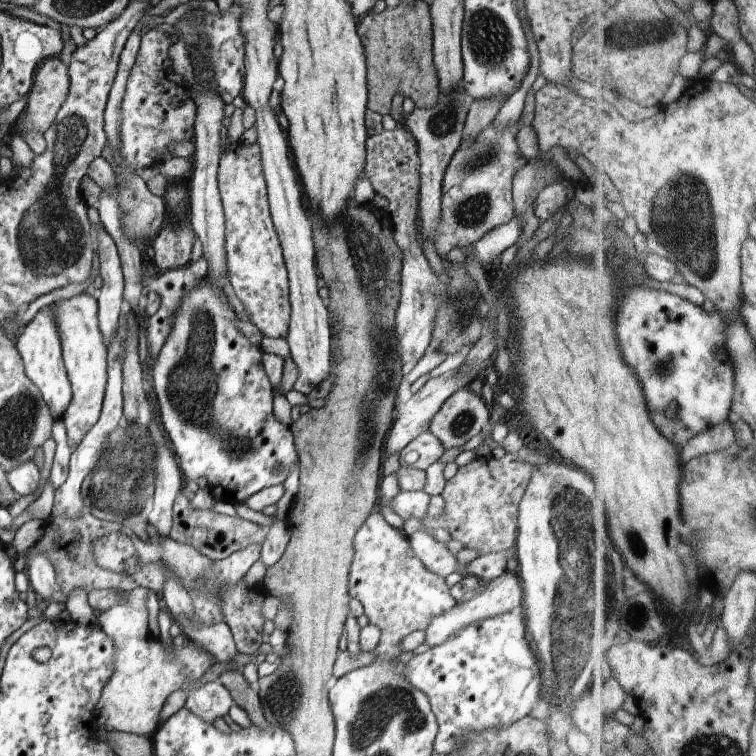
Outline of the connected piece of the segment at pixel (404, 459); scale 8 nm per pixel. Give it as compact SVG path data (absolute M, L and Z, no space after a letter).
M429 430L414 438L401 451L399 462L402 468L426 470L444 454L446 448Z

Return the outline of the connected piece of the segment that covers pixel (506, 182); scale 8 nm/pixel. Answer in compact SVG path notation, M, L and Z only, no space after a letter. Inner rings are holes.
M517 123L506 128L488 124L472 142L466 140L466 145L461 142L452 156L442 180L440 224L435 242L440 256L446 256L456 246L478 242L486 232L514 218L513 178L527 164L516 143L516 132Z

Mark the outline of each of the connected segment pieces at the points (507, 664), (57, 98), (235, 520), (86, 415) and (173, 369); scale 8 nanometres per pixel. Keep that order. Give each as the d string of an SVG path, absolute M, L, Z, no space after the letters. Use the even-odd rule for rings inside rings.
M520 610L486 618L458 630L444 644L414 656L413 661L404 665L404 676L410 684L414 684L414 688L428 696L438 722L433 752L444 755L460 750L464 746L464 736L470 732L482 732L486 728L508 728L528 716L534 704L542 698L542 670L527 638L525 616Z
M48 57L37 68L29 101L25 108L24 132L40 132L42 136L54 124L58 110L62 108L70 88L67 66L56 57Z
M181 489L178 496L176 496L172 514L170 536L176 540L176 542L190 544L190 546L198 548L204 556L207 556L214 561L224 560L233 552L247 548L250 544L256 542L260 545L264 544L267 530L264 530L262 525L252 523L252 521L242 519L239 516L231 517L221 513L216 513L210 509L194 509L191 506L191 501L188 500L184 493L185 490Z
M83 293L51 304L46 309L54 316L67 377L72 387L72 400L61 418L66 426L68 444L70 448L76 448L92 427L98 424L106 392L107 347L100 332L97 299Z
M205 277L202 280L198 280L198 284L194 284L192 290L186 290L184 292L178 310L174 312L172 330L170 330L164 346L160 348L160 352L158 352L154 361L149 365L150 390L154 390L154 394L156 394L156 402L158 402L158 410L160 410L161 426L164 426L168 433L168 438L170 438L170 442L174 446L173 454L177 459L179 472L184 478L185 484L190 480L206 478L209 482L209 490L217 501L222 500L222 502L230 502L230 504L236 505L243 503L248 498L252 498L254 494L258 494L258 492L265 488L283 484L284 480L288 478L292 466L299 462L291 428L280 424L272 414L272 384L270 384L270 380L268 380L268 376L266 376L266 372L264 371L262 354L261 348L252 346L250 340L244 336L244 332L238 330L238 318L228 303L224 292ZM277 465L280 465L282 470L279 473L274 473L273 470Z

